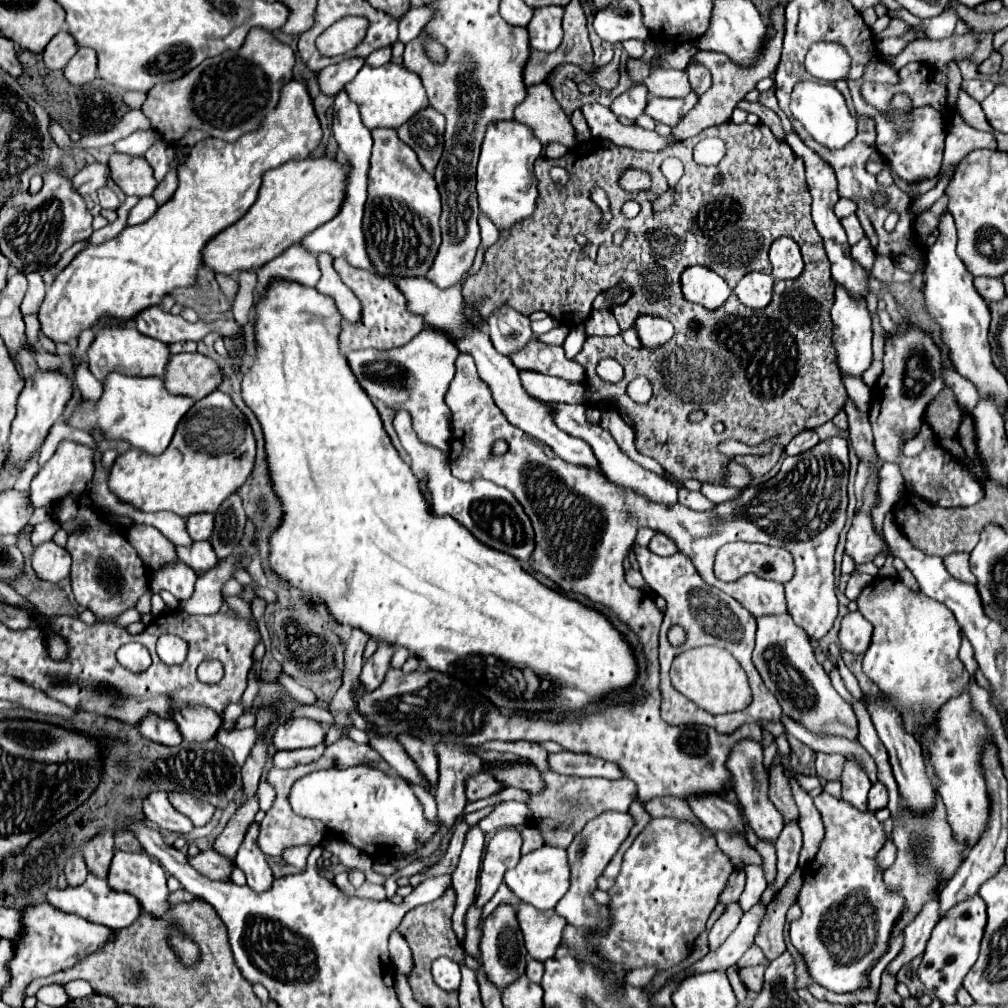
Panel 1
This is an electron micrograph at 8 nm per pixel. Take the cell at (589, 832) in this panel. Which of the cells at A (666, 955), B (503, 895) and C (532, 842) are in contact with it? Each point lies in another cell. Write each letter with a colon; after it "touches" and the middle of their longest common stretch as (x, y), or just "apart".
A: touches (592, 930)
B: apart
C: apart

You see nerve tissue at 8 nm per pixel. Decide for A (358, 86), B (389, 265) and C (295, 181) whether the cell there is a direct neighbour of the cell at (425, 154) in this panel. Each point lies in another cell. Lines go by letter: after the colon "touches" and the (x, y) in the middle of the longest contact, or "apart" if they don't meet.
A: touches (412, 117)
B: touches (413, 151)
C: apart

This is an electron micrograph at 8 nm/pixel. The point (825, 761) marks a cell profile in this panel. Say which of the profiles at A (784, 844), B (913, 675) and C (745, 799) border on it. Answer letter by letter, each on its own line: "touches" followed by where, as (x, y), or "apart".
A: apart
B: apart
C: apart

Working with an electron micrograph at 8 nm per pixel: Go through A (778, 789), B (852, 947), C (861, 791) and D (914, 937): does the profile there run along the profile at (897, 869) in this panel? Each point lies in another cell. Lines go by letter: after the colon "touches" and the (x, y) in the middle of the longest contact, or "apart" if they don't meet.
A: apart
B: touches (903, 897)
C: apart
D: touches (919, 910)

